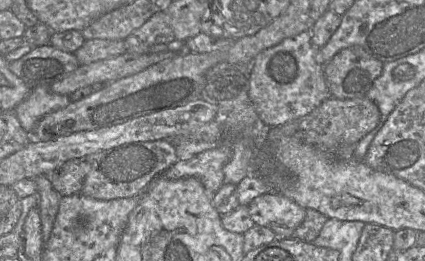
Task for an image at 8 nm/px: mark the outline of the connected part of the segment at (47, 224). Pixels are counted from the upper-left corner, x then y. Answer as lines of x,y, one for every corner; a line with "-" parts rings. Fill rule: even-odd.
47,175
35,178
39,196
38,209
42,224
42,239
44,243
50,238
62,196
53,188

